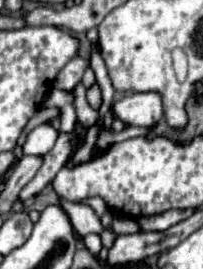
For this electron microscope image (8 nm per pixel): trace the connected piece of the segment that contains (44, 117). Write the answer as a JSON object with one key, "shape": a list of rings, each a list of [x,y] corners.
{"shape":[[[42,107],[39,109],[35,115],[28,121],[26,127],[24,128],[21,136],[18,139],[17,144],[22,146],[26,141],[27,134],[33,130],[35,127],[46,123],[47,120],[52,120],[59,114],[58,108],[46,108]]]}

